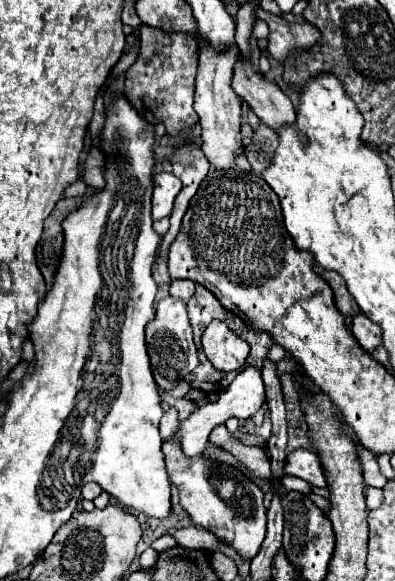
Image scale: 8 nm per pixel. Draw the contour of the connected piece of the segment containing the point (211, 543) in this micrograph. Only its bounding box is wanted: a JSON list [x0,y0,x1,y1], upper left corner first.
[175,527,217,549]

